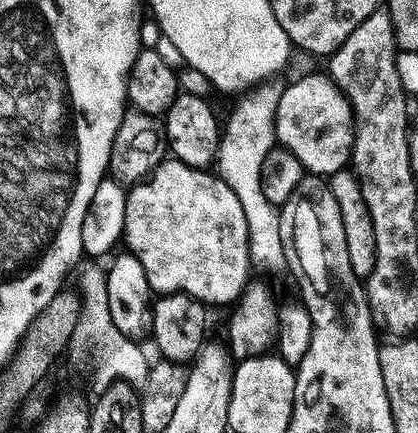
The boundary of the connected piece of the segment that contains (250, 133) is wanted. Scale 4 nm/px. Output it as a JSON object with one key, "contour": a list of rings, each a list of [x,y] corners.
{"contour":[[[269,81],[244,94],[240,98],[242,100],[234,104],[224,122],[215,160],[216,166],[219,165],[217,173],[243,206],[244,217],[247,219],[250,264],[256,270],[259,268],[269,273],[282,272],[282,274],[288,267],[283,241],[280,240],[280,210],[263,196],[262,167],[267,153],[272,151],[277,143],[274,118],[277,116],[279,97],[283,91],[282,84]]]}

